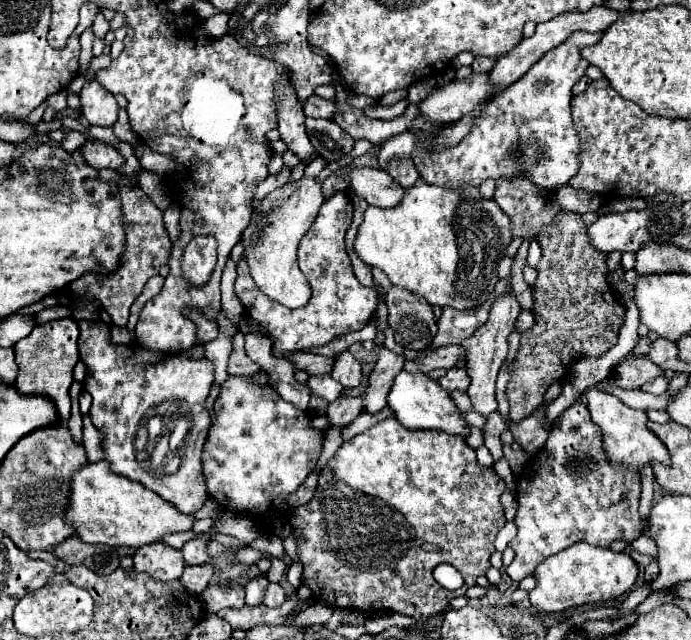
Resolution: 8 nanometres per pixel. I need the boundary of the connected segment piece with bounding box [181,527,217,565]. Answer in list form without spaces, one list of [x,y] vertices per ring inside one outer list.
[[[211,527],[207,533],[201,533],[199,537],[187,541],[183,545],[183,549],[181,549],[185,563],[189,563],[189,565],[203,565],[203,563],[207,563],[207,559],[211,559],[209,553],[207,553],[207,541],[211,541],[211,537],[215,533],[217,533],[217,529]]]

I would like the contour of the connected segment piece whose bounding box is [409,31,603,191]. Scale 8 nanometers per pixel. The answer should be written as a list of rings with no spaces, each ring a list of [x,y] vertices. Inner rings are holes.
[[[575,31],[575,35],[571,35],[559,47],[553,47],[551,51],[547,51],[547,55],[543,55],[543,59],[539,59],[535,63],[535,67],[531,67],[531,71],[527,71],[527,75],[523,75],[523,79],[519,79],[519,83],[513,83],[511,87],[507,87],[507,91],[503,91],[503,95],[495,95],[495,99],[491,99],[491,103],[487,103],[487,111],[483,111],[483,115],[479,115],[479,119],[475,119],[475,127],[471,127],[471,135],[467,135],[467,139],[461,139],[451,149],[433,151],[429,149],[428,143],[430,137],[436,135],[450,123],[436,123],[421,118],[413,119],[409,131],[424,133],[423,137],[418,138],[412,157],[423,181],[455,191],[455,187],[465,187],[465,185],[479,187],[485,179],[515,179],[521,173],[525,173],[537,187],[543,187],[545,191],[557,191],[563,185],[567,185],[567,181],[579,169],[579,161],[577,161],[579,137],[573,127],[571,105],[569,105],[571,89],[585,75],[585,69],[589,67],[589,63],[585,59],[575,59],[575,53],[579,53],[587,45],[599,43],[601,35],[603,33]],[[539,147],[547,157],[537,155]],[[513,149],[517,149],[521,153],[521,157],[513,159],[511,157]]]

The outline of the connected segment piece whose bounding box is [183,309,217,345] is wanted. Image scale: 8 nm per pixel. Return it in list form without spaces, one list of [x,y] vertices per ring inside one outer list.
[[[185,309],[183,313],[187,313],[193,323],[197,323],[196,344],[204,344],[207,343],[209,339],[215,339],[215,335],[217,335],[217,325],[211,323],[211,319],[207,319],[207,317],[205,317],[201,311],[197,311],[197,309]]]

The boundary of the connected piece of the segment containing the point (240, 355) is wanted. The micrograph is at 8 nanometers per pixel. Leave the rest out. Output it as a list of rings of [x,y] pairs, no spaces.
[[[235,337],[233,339],[233,351],[231,351],[231,355],[229,355],[229,367],[227,367],[227,373],[229,375],[253,375],[253,373],[257,373],[259,371],[259,365],[257,363],[253,363],[247,355],[245,355],[245,351],[243,351],[243,337]]]

